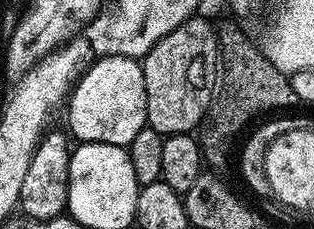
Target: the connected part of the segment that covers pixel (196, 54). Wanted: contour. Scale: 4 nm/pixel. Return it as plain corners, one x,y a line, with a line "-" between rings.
193,16
158,40
142,59
147,125
162,135
186,134
203,123
218,82
218,47
213,23

